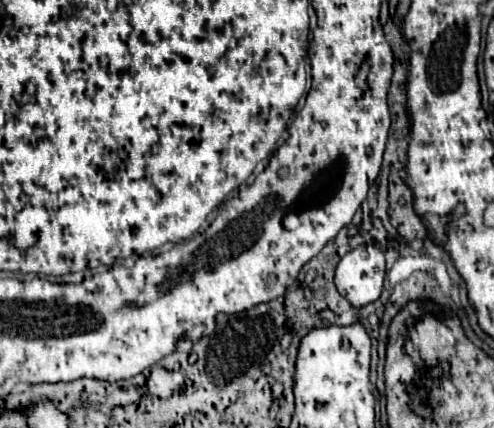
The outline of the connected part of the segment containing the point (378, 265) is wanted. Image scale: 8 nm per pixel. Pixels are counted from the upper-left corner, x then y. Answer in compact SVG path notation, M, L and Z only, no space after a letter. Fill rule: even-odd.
M360 245L340 259L334 283L342 297L354 307L362 307L380 297L384 275L384 253L376 247Z

